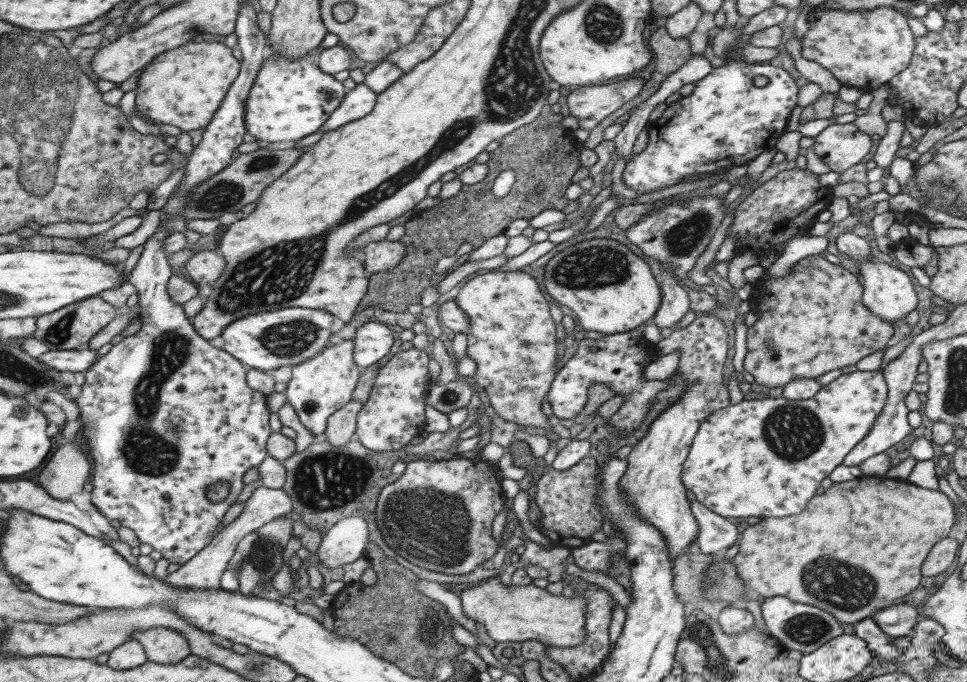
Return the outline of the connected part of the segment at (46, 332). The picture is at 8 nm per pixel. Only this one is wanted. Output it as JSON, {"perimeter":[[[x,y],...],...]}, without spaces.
{"perimeter":[[[93,296],[68,304],[55,312],[38,316],[32,335],[35,340],[45,344],[48,350],[77,349],[83,347],[96,332],[111,322],[117,313],[118,310],[114,306],[99,296]]]}

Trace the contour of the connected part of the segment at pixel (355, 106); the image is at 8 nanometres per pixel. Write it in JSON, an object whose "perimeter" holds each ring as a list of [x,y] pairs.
{"perimeter":[[[365,84],[356,85],[353,90],[346,91],[339,106],[317,131],[327,132],[339,128],[347,122],[363,118],[373,108],[377,94],[369,90]]]}

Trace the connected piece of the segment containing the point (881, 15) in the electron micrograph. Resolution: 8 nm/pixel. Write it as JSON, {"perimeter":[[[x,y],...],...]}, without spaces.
{"perimeter":[[[873,8],[869,12],[845,12],[845,10],[811,10],[809,28],[800,40],[800,54],[805,60],[811,60],[829,70],[841,86],[853,87],[871,93],[881,85],[889,83],[911,60],[915,39],[905,22],[905,12],[893,8]]]}

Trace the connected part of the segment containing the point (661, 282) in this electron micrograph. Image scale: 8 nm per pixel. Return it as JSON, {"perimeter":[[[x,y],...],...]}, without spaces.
{"perimeter":[[[663,263],[663,270],[657,277],[658,287],[660,288],[660,303],[651,318],[651,322],[661,328],[673,328],[688,310],[689,300],[687,292],[675,281],[676,274],[667,264]]]}

